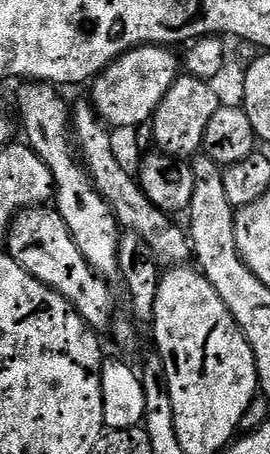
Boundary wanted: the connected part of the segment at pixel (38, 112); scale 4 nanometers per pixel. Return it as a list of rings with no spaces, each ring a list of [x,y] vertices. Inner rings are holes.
[[[27,84],[19,94],[19,110],[23,113],[23,126],[27,129],[26,141],[32,150],[41,156],[41,160],[51,169],[51,175],[55,181],[54,205],[57,212],[65,220],[77,248],[81,252],[83,259],[95,269],[96,274],[104,280],[119,278],[119,239],[121,237],[121,227],[115,220],[115,211],[111,208],[111,203],[107,202],[95,189],[91,182],[91,176],[81,165],[76,151],[73,149],[73,122],[69,117],[69,106],[63,103],[63,98],[58,89],[50,84]]]

